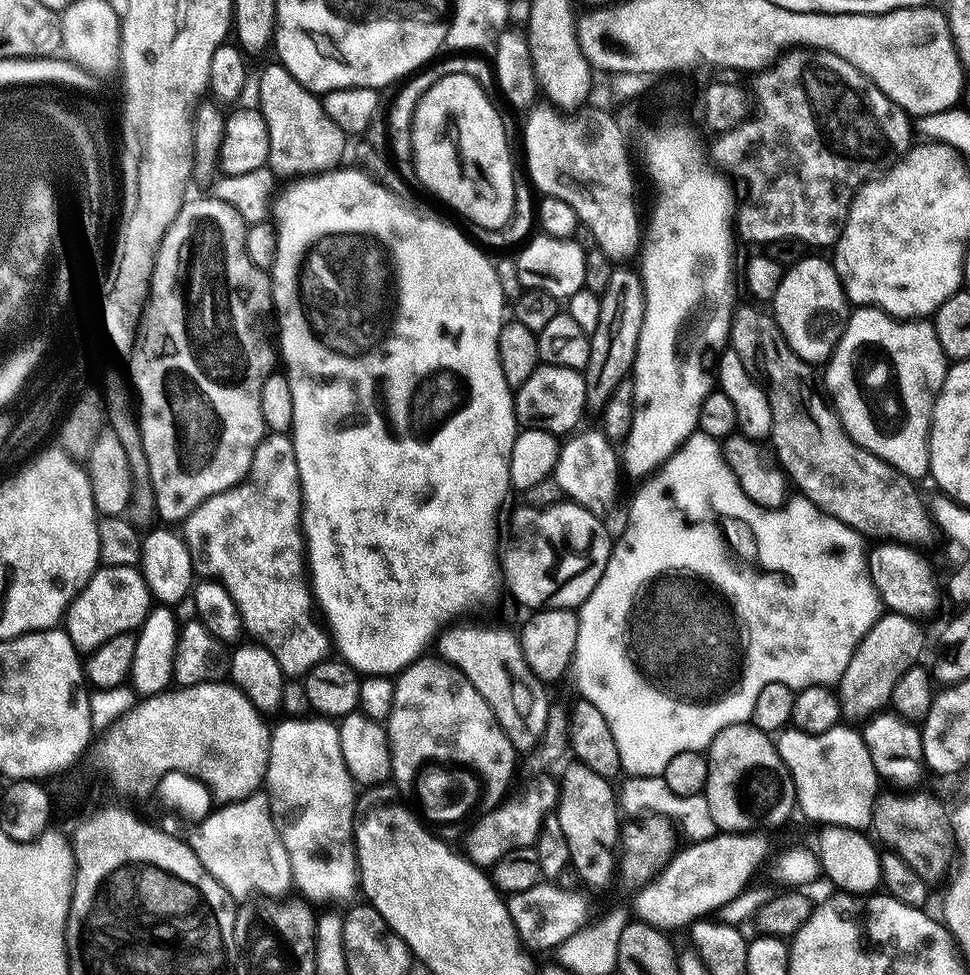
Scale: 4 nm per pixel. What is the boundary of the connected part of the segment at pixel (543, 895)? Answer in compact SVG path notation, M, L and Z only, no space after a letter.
M541 882L530 890L511 893L507 897L509 918L516 928L519 943L525 949L533 948L536 952L544 952L547 948L556 950L571 935L589 923L588 904L576 892L563 892L555 883Z

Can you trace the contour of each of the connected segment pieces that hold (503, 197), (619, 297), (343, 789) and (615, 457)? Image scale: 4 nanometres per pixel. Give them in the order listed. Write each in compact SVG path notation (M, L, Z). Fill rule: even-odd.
M446 74L442 78L438 78L438 82L434 82L434 86L430 86L430 90L426 90L426 94L422 94L422 102L418 102L418 106L410 113L412 118L412 159L414 169L416 168L416 176L426 191L433 192L442 203L449 204L458 215L465 216L472 226L499 230L504 228L508 219L512 217L516 172L514 167L512 168L512 152L508 149L508 132L504 129L504 120L500 117L499 110L492 105L492 99L493 97L484 91L484 85L479 84L470 74Z
M613 267L610 282L600 297L602 315L598 317L598 330L590 337L590 362L582 369L586 382L588 408L603 409L618 386L618 382L629 379L632 365L636 362L638 334L642 330L644 317L644 281L635 267Z
M284 718L280 725L272 728L270 762L264 784L268 804L272 807L272 820L286 846L290 858L292 882L301 897L309 901L344 900L358 888L356 871L356 842L354 839L354 817L356 815L357 785L346 770L342 758L339 727L328 718Z
M583 429L571 435L561 445L559 458L553 476L562 487L565 497L574 504L590 510L601 518L613 510L618 498L618 478L620 479L620 458L613 441L605 433Z

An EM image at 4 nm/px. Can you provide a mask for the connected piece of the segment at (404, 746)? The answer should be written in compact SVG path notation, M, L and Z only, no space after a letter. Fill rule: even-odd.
M439 658L428 659L415 660L395 677L394 706L386 721L392 759L391 783L401 793L411 793L416 773L425 764L451 762L471 768L480 777L483 807L494 809L509 795L512 775L516 768L518 772L516 747L502 730L498 718L494 718L494 710L486 706L486 698L470 686L466 677Z

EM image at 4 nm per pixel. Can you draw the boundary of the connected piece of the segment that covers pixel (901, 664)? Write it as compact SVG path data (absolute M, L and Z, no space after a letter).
M885 611L874 622L874 626L870 626L862 642L858 642L836 688L841 715L845 719L867 719L891 701L898 678L902 678L906 670L917 667L921 663L920 655L924 652L924 632L920 629L920 624L919 619L911 616Z

